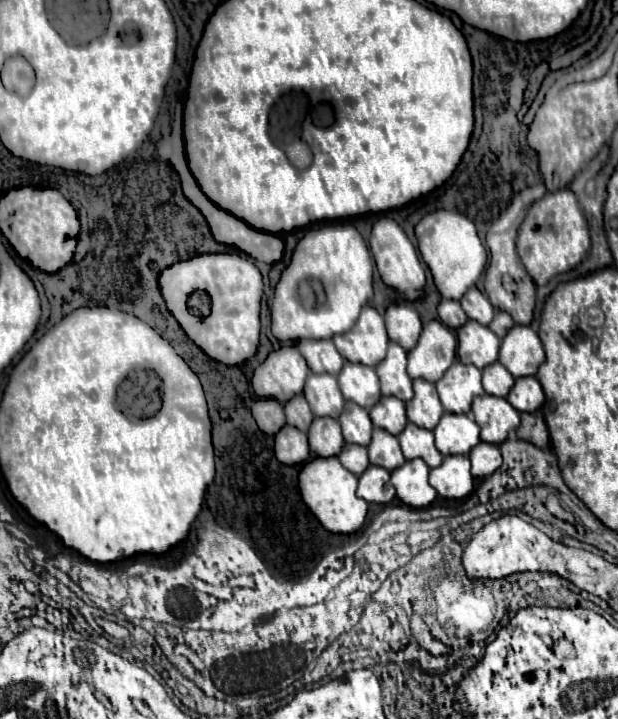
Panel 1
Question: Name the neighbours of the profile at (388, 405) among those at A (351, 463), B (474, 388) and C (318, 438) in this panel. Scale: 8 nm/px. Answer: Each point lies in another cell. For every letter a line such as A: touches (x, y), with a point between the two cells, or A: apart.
A: apart
B: apart
C: apart

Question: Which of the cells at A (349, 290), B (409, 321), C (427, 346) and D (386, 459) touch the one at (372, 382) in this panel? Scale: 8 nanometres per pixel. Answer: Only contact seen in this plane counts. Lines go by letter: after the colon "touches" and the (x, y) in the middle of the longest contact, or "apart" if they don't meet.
A: apart
B: apart
C: apart
D: apart

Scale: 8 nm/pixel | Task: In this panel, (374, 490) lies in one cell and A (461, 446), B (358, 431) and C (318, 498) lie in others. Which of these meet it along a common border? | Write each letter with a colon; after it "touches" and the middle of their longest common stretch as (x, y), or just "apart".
A: apart
B: apart
C: touches (360, 496)

